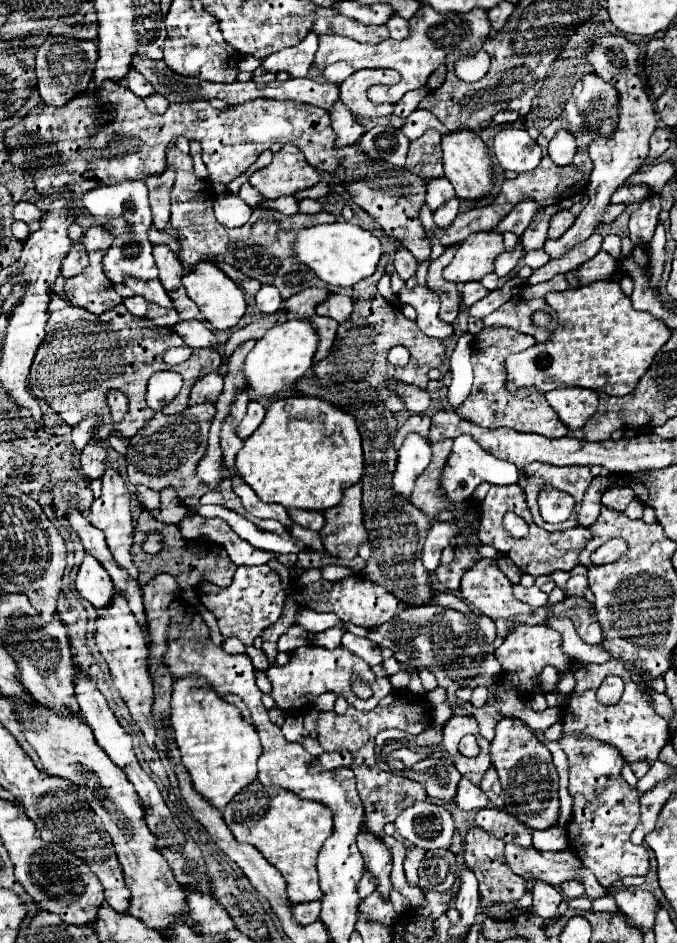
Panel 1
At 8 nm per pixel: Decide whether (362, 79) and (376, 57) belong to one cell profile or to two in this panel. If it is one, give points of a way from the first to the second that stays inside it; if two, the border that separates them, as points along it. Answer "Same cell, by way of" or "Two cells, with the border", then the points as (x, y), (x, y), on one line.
Two cells, with the border (355, 70), (386, 68), (398, 71), (401, 75), (398, 84), (390, 87), (371, 86), (367, 90), (367, 96), (370, 101), (377, 104), (394, 104)

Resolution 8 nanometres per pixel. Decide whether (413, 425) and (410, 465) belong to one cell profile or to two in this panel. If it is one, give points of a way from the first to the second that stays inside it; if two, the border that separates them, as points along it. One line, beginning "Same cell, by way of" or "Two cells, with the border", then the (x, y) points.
Two cells, with the border (397, 452), (402, 448), (409, 434), (418, 434), (420, 437), (427, 439)

